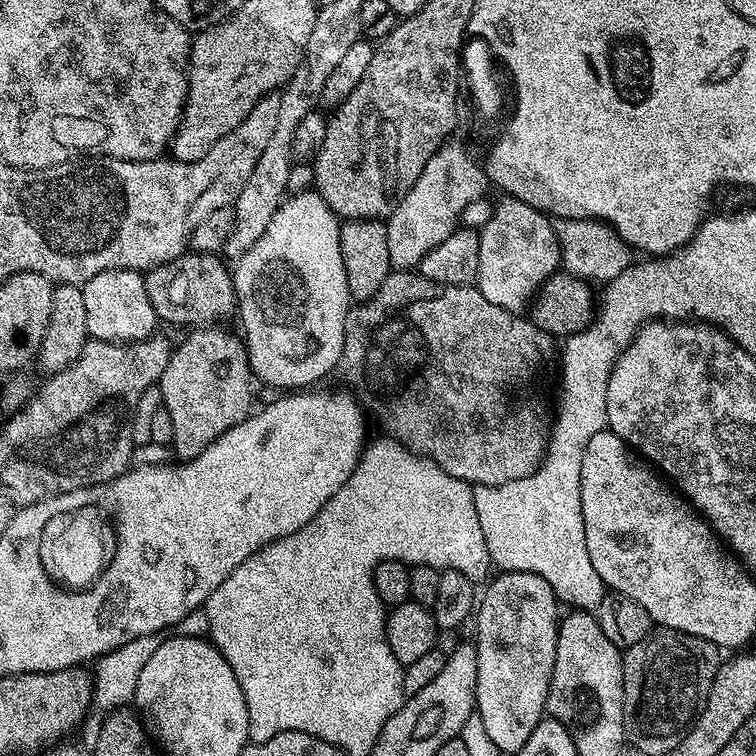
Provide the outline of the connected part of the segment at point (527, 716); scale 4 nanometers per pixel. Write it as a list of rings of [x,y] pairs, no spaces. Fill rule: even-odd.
[[[500,572],[499,574],[493,575],[487,581],[486,587],[488,589],[485,592],[483,589],[482,595],[478,600],[478,607],[474,612],[474,624],[476,620],[476,637],[474,637],[474,643],[476,645],[476,657],[478,658],[478,682],[476,683],[476,706],[474,712],[475,715],[482,718],[482,726],[486,726],[486,734],[490,734],[490,740],[494,742],[494,746],[498,746],[500,753],[514,754],[518,750],[529,747],[532,737],[537,735],[540,721],[545,719],[546,705],[548,703],[548,687],[550,686],[550,678],[554,670],[554,654],[556,653],[556,643],[558,642],[558,630],[560,629],[562,612],[558,610],[560,609],[558,607],[558,601],[549,582],[546,582],[546,578],[542,578],[538,574]]]

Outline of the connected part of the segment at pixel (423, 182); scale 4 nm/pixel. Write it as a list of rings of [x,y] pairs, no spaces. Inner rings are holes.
[[[449,139],[426,162],[418,182],[400,199],[392,215],[387,217],[390,262],[393,269],[412,270],[450,234],[456,231],[462,210],[470,202],[485,199],[486,173],[479,163],[468,157],[468,152],[456,141]]]

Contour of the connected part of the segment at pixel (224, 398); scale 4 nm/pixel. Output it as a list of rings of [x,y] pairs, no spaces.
[[[200,326],[185,338],[181,344],[177,343],[172,349],[172,357],[170,362],[166,362],[166,370],[162,370],[162,378],[158,385],[162,398],[164,399],[163,407],[170,410],[170,422],[174,426],[174,438],[171,447],[174,449],[175,455],[180,458],[191,458],[202,454],[202,450],[206,450],[206,446],[210,446],[210,442],[214,442],[222,434],[226,434],[226,430],[230,430],[234,426],[238,426],[238,422],[242,422],[253,411],[252,405],[252,384],[254,385],[254,377],[252,367],[248,364],[248,349],[244,347],[243,339],[239,335],[236,336],[232,332],[227,332],[224,326]]]

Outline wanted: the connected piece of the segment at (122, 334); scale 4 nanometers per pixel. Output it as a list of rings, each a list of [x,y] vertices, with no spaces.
[[[106,270],[102,274],[94,274],[90,282],[82,285],[82,289],[86,304],[86,330],[91,339],[131,344],[133,340],[145,340],[157,331],[158,317],[154,306],[150,306],[146,282],[141,273],[134,270]]]

